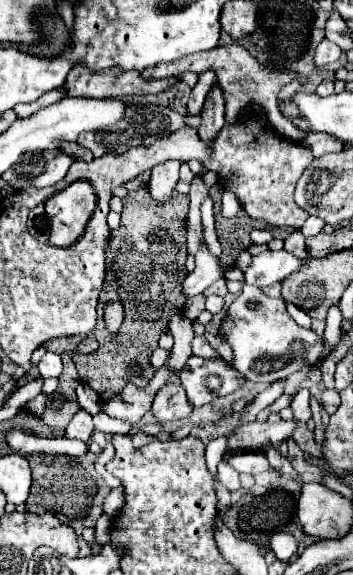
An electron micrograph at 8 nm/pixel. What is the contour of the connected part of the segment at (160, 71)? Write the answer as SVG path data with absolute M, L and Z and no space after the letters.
M231 44L231 46L217 46L209 52L197 52L193 56L185 56L181 60L169 62L169 64L157 64L155 68L145 70L145 80L153 78L153 80L161 80L161 78L179 78L183 72L203 72L203 70L215 70L219 86L223 88L223 96L225 96L225 124L233 124L237 121L241 109L244 109L251 102L261 104L267 110L269 122L273 124L273 130L283 138L285 134L289 134L291 142L297 142L301 138L301 134L285 120L281 120L279 108L277 108L277 92L291 80L295 80L295 74L289 70L275 70L269 66L259 64L243 46L239 44Z

